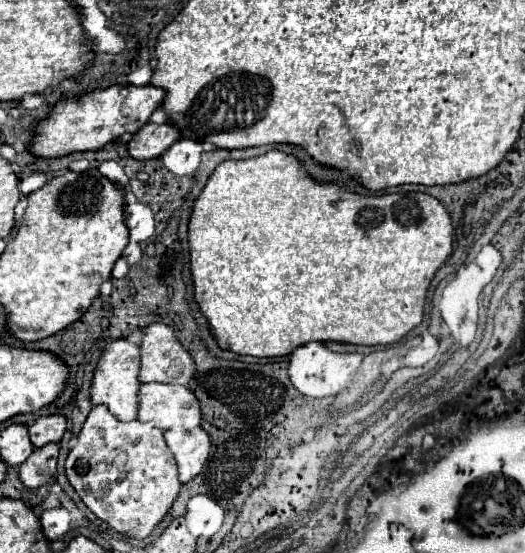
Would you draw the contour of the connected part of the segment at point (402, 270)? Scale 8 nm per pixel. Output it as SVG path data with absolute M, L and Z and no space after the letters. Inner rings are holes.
M269 150L263 156L249 160L229 160L215 168L207 186L199 194L193 206L189 220L189 248L191 248L191 270L195 284L195 300L199 302L203 314L209 318L211 334L223 350L237 354L249 354L259 358L277 358L287 356L291 350L319 340L319 342L349 342L349 344L395 344L403 340L415 326L421 324L425 312L425 298L429 284L435 272L449 260L453 254L453 234L455 226L449 210L437 198L423 192L405 192L405 194L357 194L347 190L339 182L321 182L315 180L305 164L281 150Z

